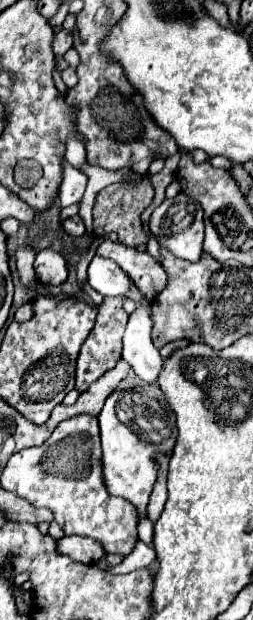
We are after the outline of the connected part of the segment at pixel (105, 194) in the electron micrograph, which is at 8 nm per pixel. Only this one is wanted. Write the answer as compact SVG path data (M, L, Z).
M146 176L140 182L128 184L128 182L118 182L118 184L110 184L108 188L100 190L96 196L96 204L94 204L94 232L96 234L110 234L116 232L120 242L126 246L146 246L150 234L146 234L142 230L142 222L140 222L140 212L150 206L154 198L154 186L150 182L150 178Z

